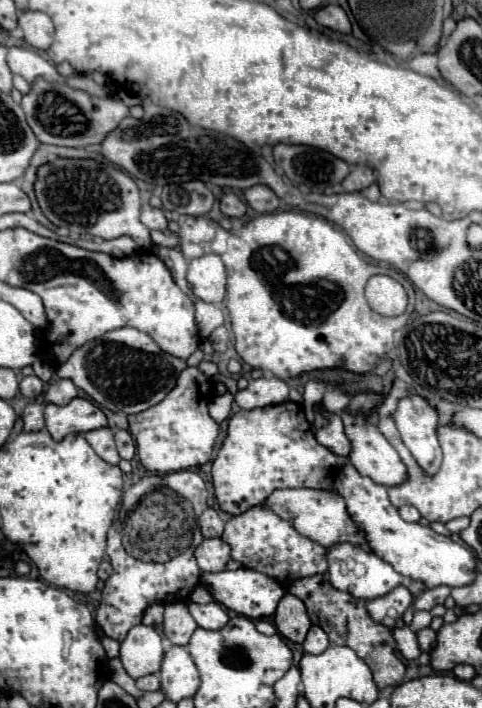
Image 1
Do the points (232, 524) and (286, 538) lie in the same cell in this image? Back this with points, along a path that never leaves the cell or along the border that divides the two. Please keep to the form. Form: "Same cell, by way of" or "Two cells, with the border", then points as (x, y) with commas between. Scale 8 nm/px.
Same cell, by way of (247, 519), (258, 522), (271, 521), (275, 531)

